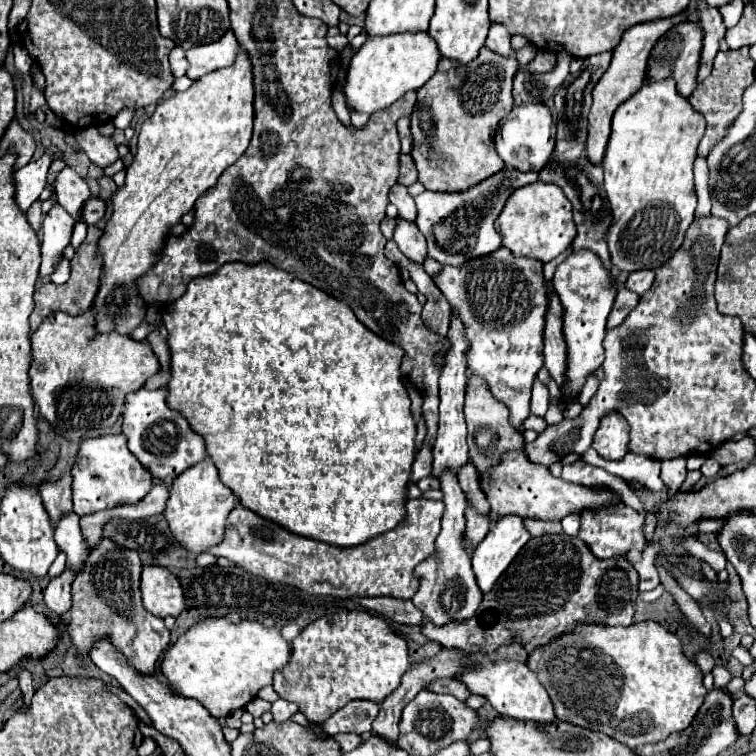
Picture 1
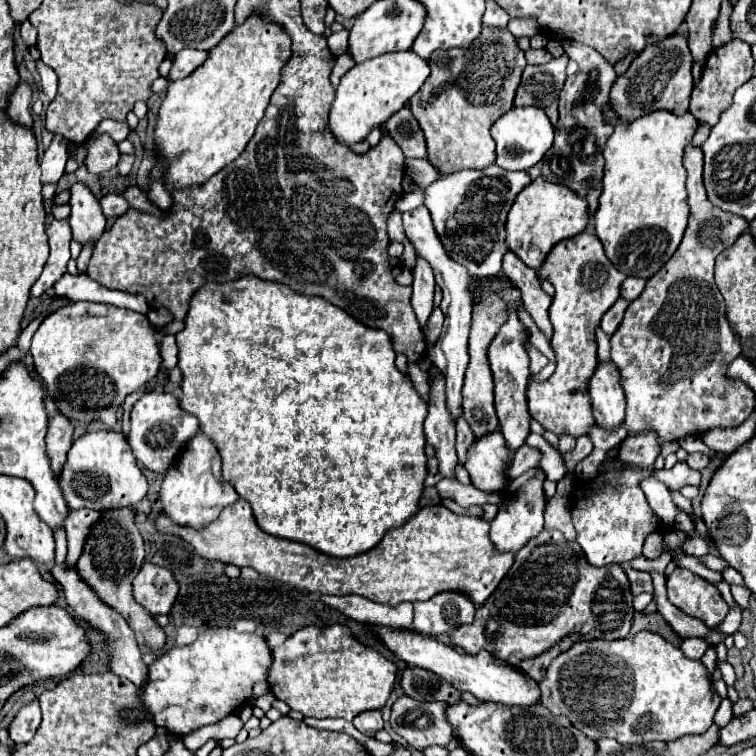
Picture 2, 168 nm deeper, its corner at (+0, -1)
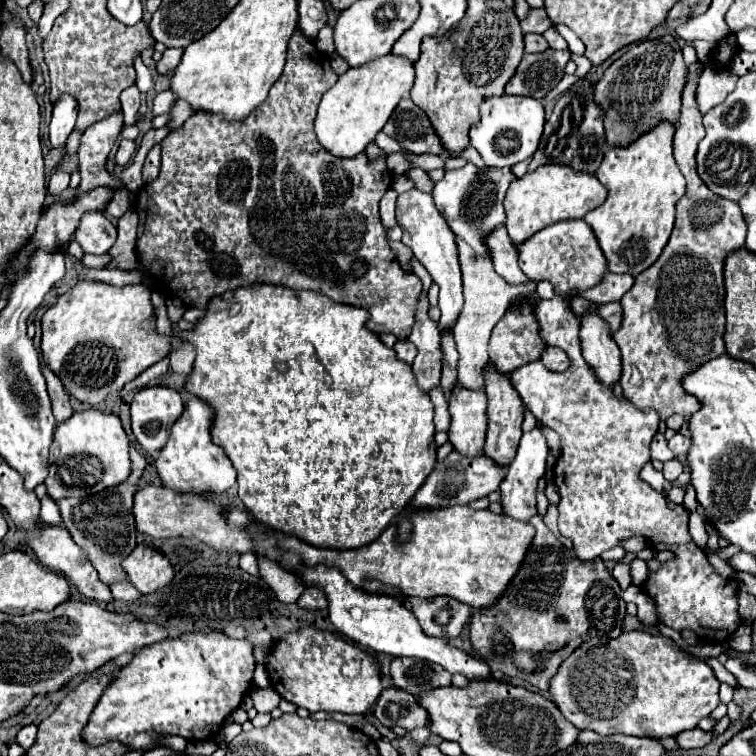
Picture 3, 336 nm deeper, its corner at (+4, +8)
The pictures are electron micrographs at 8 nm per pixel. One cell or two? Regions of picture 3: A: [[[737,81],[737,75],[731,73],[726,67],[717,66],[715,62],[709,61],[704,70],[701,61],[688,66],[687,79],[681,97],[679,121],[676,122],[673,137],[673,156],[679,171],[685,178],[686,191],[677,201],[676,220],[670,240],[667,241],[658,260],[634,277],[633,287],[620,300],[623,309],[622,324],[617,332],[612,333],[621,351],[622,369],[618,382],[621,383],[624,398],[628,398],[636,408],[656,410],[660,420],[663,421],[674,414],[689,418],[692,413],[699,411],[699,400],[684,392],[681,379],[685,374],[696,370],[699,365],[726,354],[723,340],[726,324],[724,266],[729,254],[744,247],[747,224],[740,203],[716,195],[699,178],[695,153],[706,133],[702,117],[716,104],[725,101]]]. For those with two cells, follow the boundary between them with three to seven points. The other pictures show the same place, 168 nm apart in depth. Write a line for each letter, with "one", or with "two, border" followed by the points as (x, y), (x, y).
A: two, border (703, 70), (699, 75), (695, 91), (695, 98), (703, 115)

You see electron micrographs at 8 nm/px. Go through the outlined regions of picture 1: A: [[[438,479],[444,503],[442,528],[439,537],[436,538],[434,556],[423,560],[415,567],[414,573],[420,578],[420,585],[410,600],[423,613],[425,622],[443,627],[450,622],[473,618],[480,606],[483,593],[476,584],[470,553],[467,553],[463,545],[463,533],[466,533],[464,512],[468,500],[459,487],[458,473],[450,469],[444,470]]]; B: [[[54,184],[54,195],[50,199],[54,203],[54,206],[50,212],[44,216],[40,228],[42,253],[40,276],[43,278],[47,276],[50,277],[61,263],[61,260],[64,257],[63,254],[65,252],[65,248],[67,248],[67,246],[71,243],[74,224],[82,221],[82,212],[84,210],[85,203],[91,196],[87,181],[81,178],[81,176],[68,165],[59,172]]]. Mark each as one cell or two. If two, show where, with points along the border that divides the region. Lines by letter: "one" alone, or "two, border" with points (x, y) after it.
A: one
B: two, border (55, 194), (56, 201), (76, 221)

